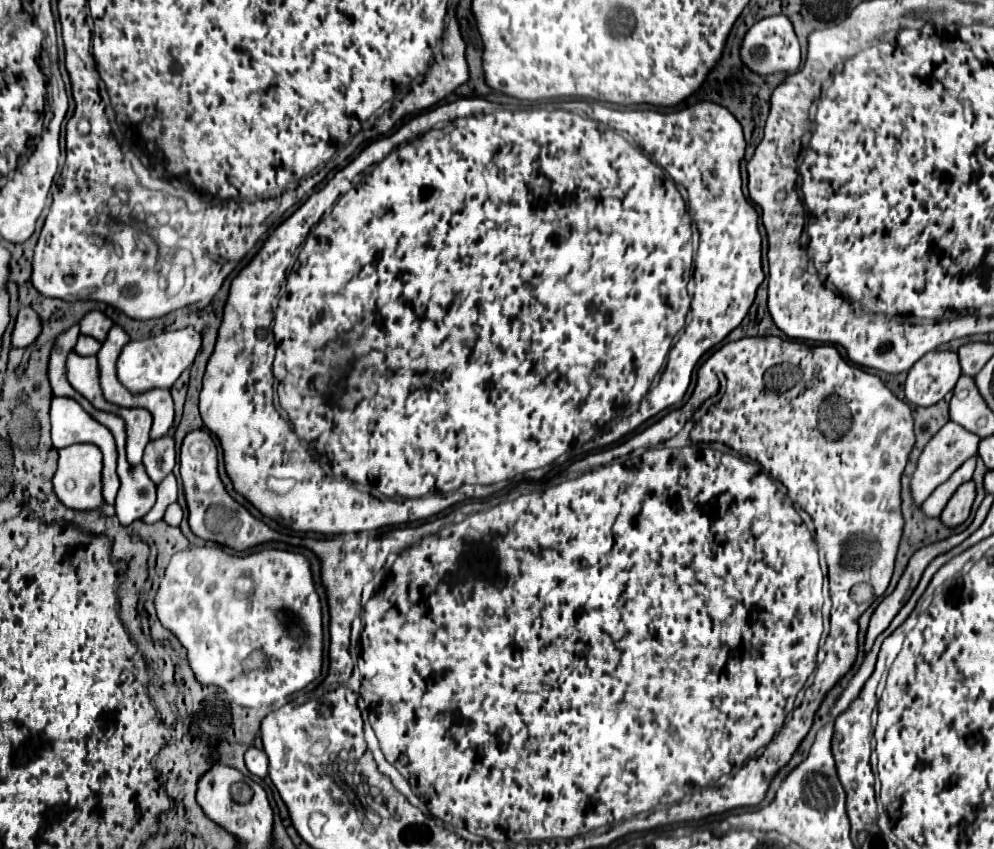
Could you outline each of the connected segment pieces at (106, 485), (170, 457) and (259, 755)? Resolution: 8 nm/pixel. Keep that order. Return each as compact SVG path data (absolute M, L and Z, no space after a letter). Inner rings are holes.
M54 397L52 399L52 409L50 409L50 417L52 417L52 443L56 449L62 449L62 447L68 447L68 445L74 445L74 443L94 443L96 447L100 447L102 455L104 455L104 473L102 473L102 495L104 495L104 501L108 505L114 505L114 499L116 499L116 493L118 493L118 487L120 487L120 481L118 481L118 475L116 475L116 443L114 443L114 437L112 433L96 423L96 419L92 419L74 399L66 399L66 397Z
M166 435L164 439L150 441L144 451L144 467L148 477L158 485L168 473L172 473L174 459L176 451L174 451L174 439L170 435Z
M252 745L246 751L244 759L246 759L246 767L248 767L248 771L252 775L256 775L256 777L266 777L268 775L268 757L266 757L266 753L262 749Z

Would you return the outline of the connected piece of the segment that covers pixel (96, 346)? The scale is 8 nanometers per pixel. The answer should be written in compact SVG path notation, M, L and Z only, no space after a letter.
M80 335L74 351L76 351L78 355L96 355L96 351L100 351L100 347L102 347L100 341L96 341L96 339L88 337L88 335Z

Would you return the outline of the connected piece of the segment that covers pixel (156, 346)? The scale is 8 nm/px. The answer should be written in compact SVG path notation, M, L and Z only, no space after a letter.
M192 327L162 333L144 341L130 341L118 359L118 379L132 393L144 393L156 387L170 389L180 373L194 363L194 357L200 351L200 343L202 339Z

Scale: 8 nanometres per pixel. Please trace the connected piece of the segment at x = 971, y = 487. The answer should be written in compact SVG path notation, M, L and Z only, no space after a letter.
M966 481L960 489L956 489L956 493L952 495L952 499L948 501L946 509L940 515L940 519L944 521L944 525L948 525L948 527L962 525L968 519L968 515L970 515L974 497L976 497L976 485L974 485L974 481Z

